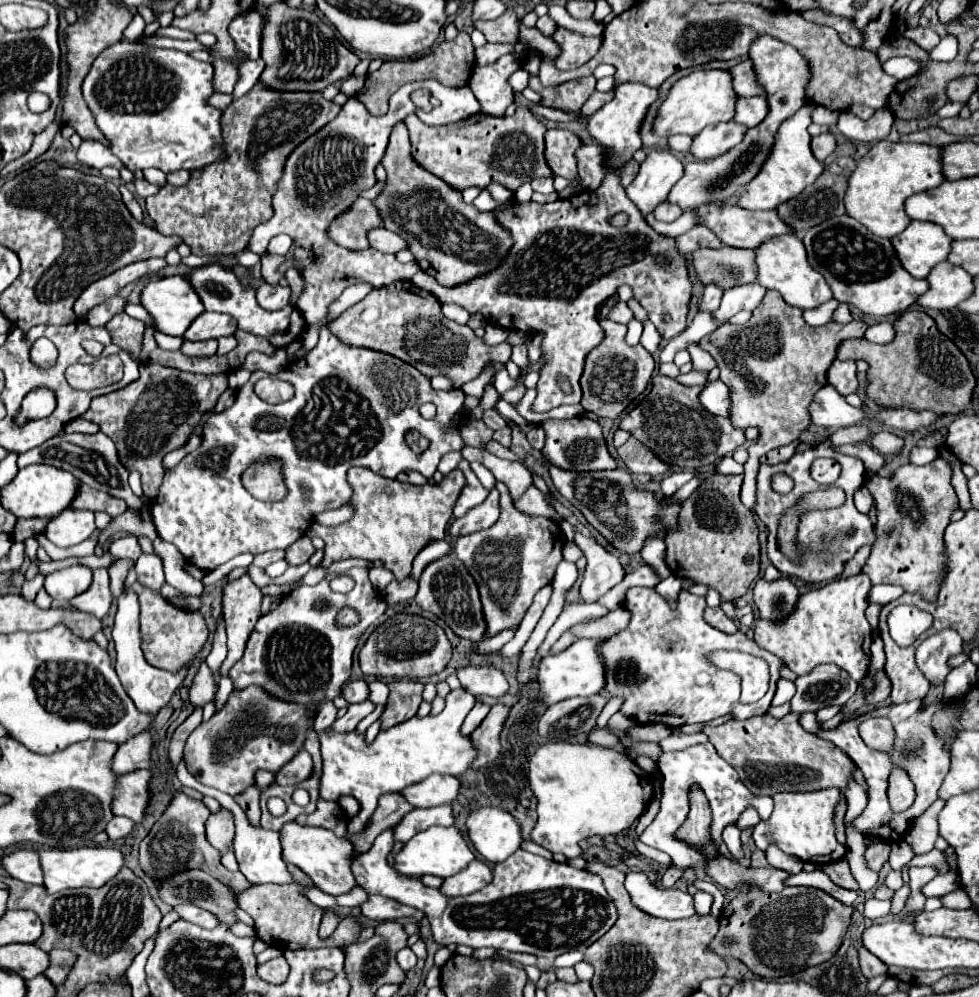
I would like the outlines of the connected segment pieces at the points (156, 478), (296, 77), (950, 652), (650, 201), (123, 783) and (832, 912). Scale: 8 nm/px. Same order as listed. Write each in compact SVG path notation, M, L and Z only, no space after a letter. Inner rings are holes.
M142 364L140 378L136 382L120 388L118 392L110 392L108 396L94 398L82 418L96 422L100 430L114 440L124 466L142 474L144 494L156 496L164 478L164 454L186 444L202 416L212 410L222 390L226 390L224 384L220 386L226 378L226 374L204 376L160 364Z
M276 2L270 6L268 26L264 26L262 42L262 60L266 68L260 76L264 86L276 86L278 90L324 90L328 84L348 78L356 64L360 62L358 54L348 50L316 12L304 8L290 8L286 2Z
M944 630L944 632L940 632L940 634L934 634L934 636L926 638L926 640L918 646L918 650L916 650L916 664L918 664L920 672L924 674L924 678L930 682L930 686L932 686L932 688L938 688L938 686L942 686L942 684L946 682L946 676L948 676L948 672L952 670L952 668L948 666L948 660L950 660L952 656L960 654L960 652L962 652L962 642L960 642L960 636L956 634L956 630Z
M652 150L640 164L634 182L626 188L626 196L640 208L642 214L650 214L656 204L664 202L676 180L682 178L682 162L670 150Z
M136 770L120 776L120 794L116 794L112 812L116 816L128 816L134 822L142 822L150 802L150 780L150 770Z
M752 886L752 898L740 890L736 898L724 906L719 931L708 944L708 950L718 956L732 956L744 962L754 974L768 980L798 974L810 966L822 964L838 952L850 926L852 912L852 906L844 906L818 888L788 886L778 894L768 894L762 888ZM744 902L752 902L752 910L744 910ZM728 936L736 938L732 946L722 944Z

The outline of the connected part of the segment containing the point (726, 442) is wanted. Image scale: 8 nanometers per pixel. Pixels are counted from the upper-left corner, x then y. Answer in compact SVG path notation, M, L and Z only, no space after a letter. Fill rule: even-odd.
M666 376L652 378L652 392L628 412L620 428L628 430L634 438L644 442L658 458L678 468L700 468L732 454L738 446L746 444L744 430L732 426L728 418L720 418L704 410L698 396L702 386L684 386Z

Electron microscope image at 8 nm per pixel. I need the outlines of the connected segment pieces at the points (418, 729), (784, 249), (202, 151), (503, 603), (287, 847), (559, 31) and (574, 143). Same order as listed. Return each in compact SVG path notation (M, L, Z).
M458 688L450 690L444 700L446 706L440 714L426 718L414 716L408 722L380 732L370 746L364 742L364 734L324 734L324 730L330 728L336 718L336 706L332 700L322 700L318 704L318 718L322 720L316 720L314 728L320 732L320 750L324 760L320 798L338 800L340 796L354 796L360 802L360 812L348 820L348 834L360 834L366 827L382 794L402 792L404 788L422 782L434 772L458 776L472 766L478 752L472 738L462 736L460 726L474 706L474 696L464 688Z
M784 234L780 238L770 238L764 246L756 248L756 264L758 264L758 282L768 290L778 290L782 298L802 310L816 308L828 300L832 300L832 290L826 280L810 266L806 260L806 248L802 240L794 234Z
M120 40L118 44L108 46L94 60L86 82L82 84L82 92L90 112L96 118L98 128L104 132L106 138L110 138L112 152L128 170L136 172L158 168L166 174L176 170L194 172L224 158L224 138L220 132L222 110L208 106L208 98L214 94L212 78L214 68L210 62L198 62L192 56L180 54L178 50L162 50L138 42Z
M498 482L496 486L500 486L502 508L498 522L484 532L460 536L454 542L454 554L462 560L462 564L478 584L486 620L484 634L488 634L488 638L522 622L534 594L542 586L552 582L554 570L562 560L564 546L564 534L556 526L556 522L548 518L524 518L524 514L520 514L512 506L508 488L502 482Z
M296 822L284 824L280 834L282 834L282 858L304 870L322 892L334 896L348 894L356 886L354 874L350 870L354 860L354 844L348 842L348 838L340 838L326 828L300 826Z
M556 26L550 38L560 46L560 54L554 62L558 70L574 70L582 66L598 52L602 42L601 37L582 36L562 26Z
M550 128L546 132L546 160L548 166L556 176L564 176L570 180L570 186L564 190L564 199L570 198L572 194L584 192L576 168L576 156L574 152L582 146L582 140L564 128Z

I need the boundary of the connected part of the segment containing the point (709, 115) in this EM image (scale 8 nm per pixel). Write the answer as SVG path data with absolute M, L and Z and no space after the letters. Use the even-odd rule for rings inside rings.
M698 70L684 78L680 78L668 98L662 102L658 110L658 118L654 120L654 132L658 136L674 136L688 134L696 136L702 128L716 122L730 122L734 118L736 108L736 92L732 86L732 74L728 70Z

